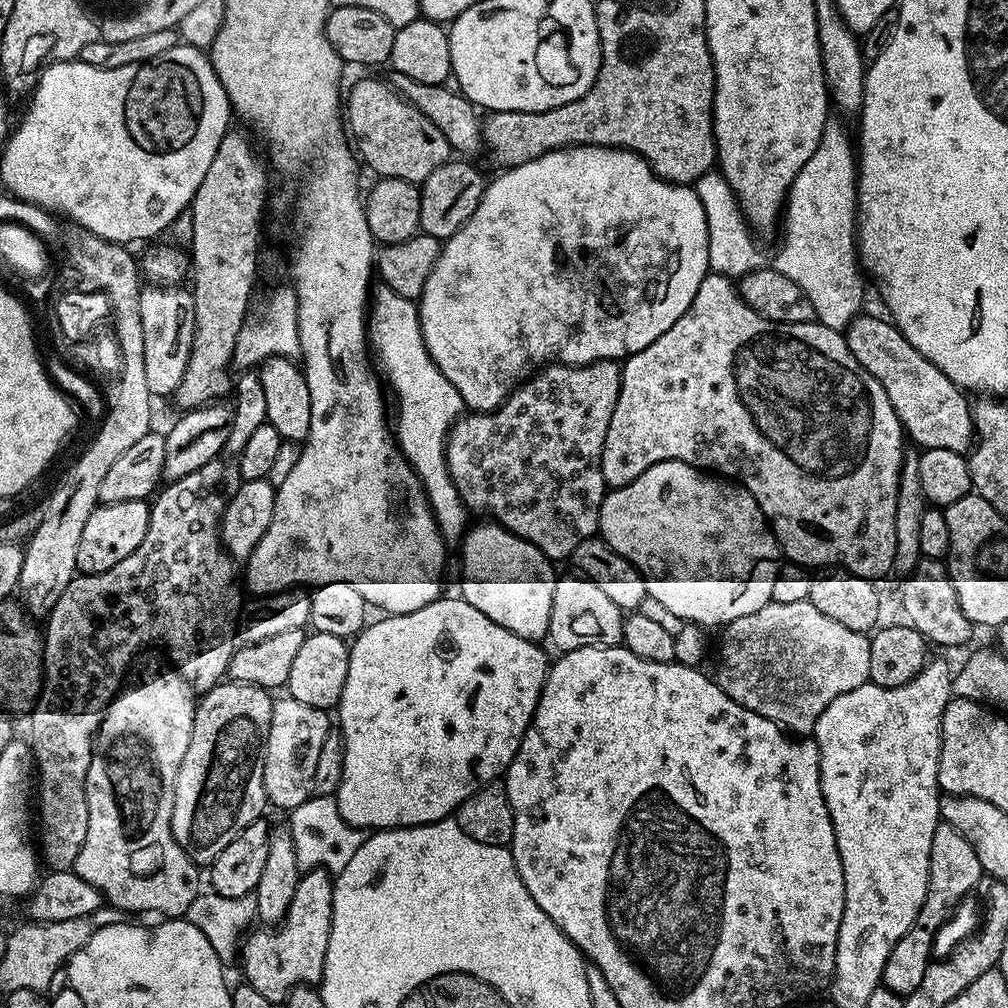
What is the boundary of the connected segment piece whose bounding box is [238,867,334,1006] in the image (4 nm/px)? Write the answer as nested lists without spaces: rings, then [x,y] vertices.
[[[314,868],[312,871],[305,871],[298,882],[298,890],[294,890],[294,902],[290,902],[290,910],[286,918],[281,920],[278,926],[264,926],[247,933],[242,944],[242,951],[239,953],[239,963],[244,963],[243,979],[262,998],[266,998],[273,1006],[283,1005],[288,995],[295,988],[305,986],[316,986],[323,981],[324,967],[326,966],[326,950],[330,942],[330,930],[332,929],[332,886],[334,880],[323,868]]]

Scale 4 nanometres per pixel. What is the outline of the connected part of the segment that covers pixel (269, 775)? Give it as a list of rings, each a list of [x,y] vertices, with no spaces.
[[[291,698],[277,699],[270,714],[270,734],[264,747],[264,795],[267,803],[285,810],[303,809],[313,795],[314,770],[318,767],[318,754],[326,742],[330,725],[329,713],[322,708],[306,706]]]

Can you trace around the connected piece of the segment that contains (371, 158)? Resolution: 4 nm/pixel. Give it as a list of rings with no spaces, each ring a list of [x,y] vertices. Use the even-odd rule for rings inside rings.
[[[360,80],[352,89],[346,92],[346,132],[358,153],[359,159],[364,160],[376,171],[377,177],[389,176],[402,178],[414,185],[421,185],[438,166],[447,164],[453,155],[452,147],[446,142],[446,134],[430,122],[420,110],[404,99],[395,88],[380,80]]]

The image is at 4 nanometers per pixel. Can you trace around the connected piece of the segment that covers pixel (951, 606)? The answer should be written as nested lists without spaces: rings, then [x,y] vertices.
[[[921,559],[913,572],[903,577],[904,585],[900,588],[900,604],[904,607],[903,619],[918,629],[929,645],[941,644],[944,648],[960,648],[974,632],[974,625],[968,621],[966,614],[962,614],[962,606],[958,606],[958,594],[952,585],[952,579],[948,576],[947,567],[939,560]]]

